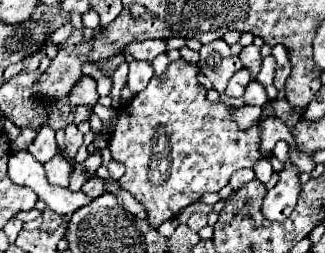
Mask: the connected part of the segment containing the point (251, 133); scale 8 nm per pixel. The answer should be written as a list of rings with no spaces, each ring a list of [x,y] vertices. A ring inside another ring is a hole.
[[[183,59],[173,61],[173,63],[167,67],[167,71],[163,73],[163,77],[153,77],[153,79],[149,81],[149,85],[147,85],[141,93],[137,93],[127,105],[123,105],[123,107],[117,111],[119,117],[117,117],[117,121],[115,121],[113,129],[111,129],[111,135],[109,135],[109,149],[111,149],[113,159],[125,165],[125,175],[119,179],[119,185],[121,185],[125,191],[131,191],[131,193],[147,207],[147,211],[149,211],[149,223],[151,223],[153,227],[159,227],[163,221],[167,221],[167,219],[171,219],[171,217],[177,217],[181,209],[185,209],[187,205],[199,201],[203,193],[207,193],[207,191],[217,193],[221,187],[225,187],[225,185],[229,183],[229,177],[231,177],[237,169],[253,167],[253,163],[255,163],[257,159],[261,159],[261,153],[259,153],[259,123],[255,123],[255,125],[253,125],[251,129],[247,129],[247,131],[239,131],[239,129],[237,129],[237,123],[235,123],[235,119],[233,119],[233,115],[229,113],[229,107],[227,107],[227,105],[215,105],[215,103],[211,103],[211,101],[207,99],[207,89],[197,81],[197,71],[199,71],[199,69],[197,69],[195,65],[191,65],[191,63],[183,61]]]

